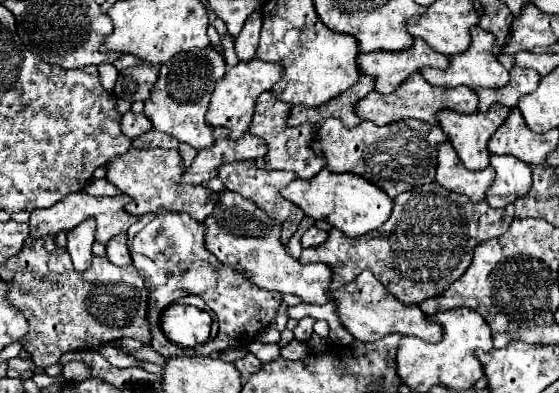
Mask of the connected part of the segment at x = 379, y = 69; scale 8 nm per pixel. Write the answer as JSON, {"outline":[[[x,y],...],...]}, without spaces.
{"outline":[[[415,38],[409,50],[375,50],[359,54],[361,74],[375,76],[375,90],[381,94],[391,94],[399,88],[411,74],[425,66],[447,68],[449,58],[435,52],[425,40]]]}

